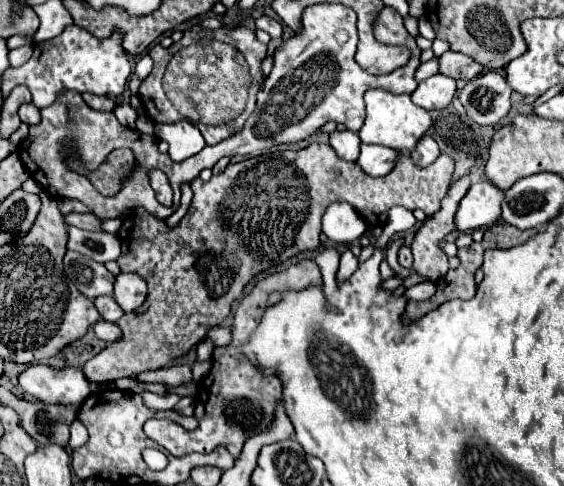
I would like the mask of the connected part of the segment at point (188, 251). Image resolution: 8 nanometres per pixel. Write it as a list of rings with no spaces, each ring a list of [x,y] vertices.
[[[310,144],[308,148],[298,152],[282,152],[274,164],[266,164],[264,156],[254,156],[230,164],[222,174],[212,176],[208,182],[202,182],[200,178],[192,180],[192,204],[186,216],[174,228],[170,228],[164,220],[158,220],[144,208],[136,208],[134,216],[126,216],[118,230],[122,254],[116,258],[116,262],[122,272],[136,272],[146,280],[148,296],[140,310],[124,314],[118,320],[118,326],[124,332],[122,338],[108,344],[100,354],[86,362],[86,380],[110,384],[118,378],[132,376],[144,370],[160,370],[168,366],[174,358],[186,354],[206,336],[208,328],[224,322],[224,318],[230,314],[232,302],[242,296],[242,290],[250,278],[270,266],[276,266],[296,256],[298,252],[314,250],[320,246],[320,220],[326,206],[332,202],[348,202],[372,228],[382,228],[392,206],[404,206],[408,210],[420,208],[426,212],[426,216],[436,214],[436,210],[440,208],[440,200],[450,188],[452,166],[454,164],[448,154],[440,154],[438,160],[434,160],[426,168],[416,166],[408,154],[402,154],[400,162],[390,174],[382,178],[372,178],[356,162],[346,162],[338,158],[328,144]]]

